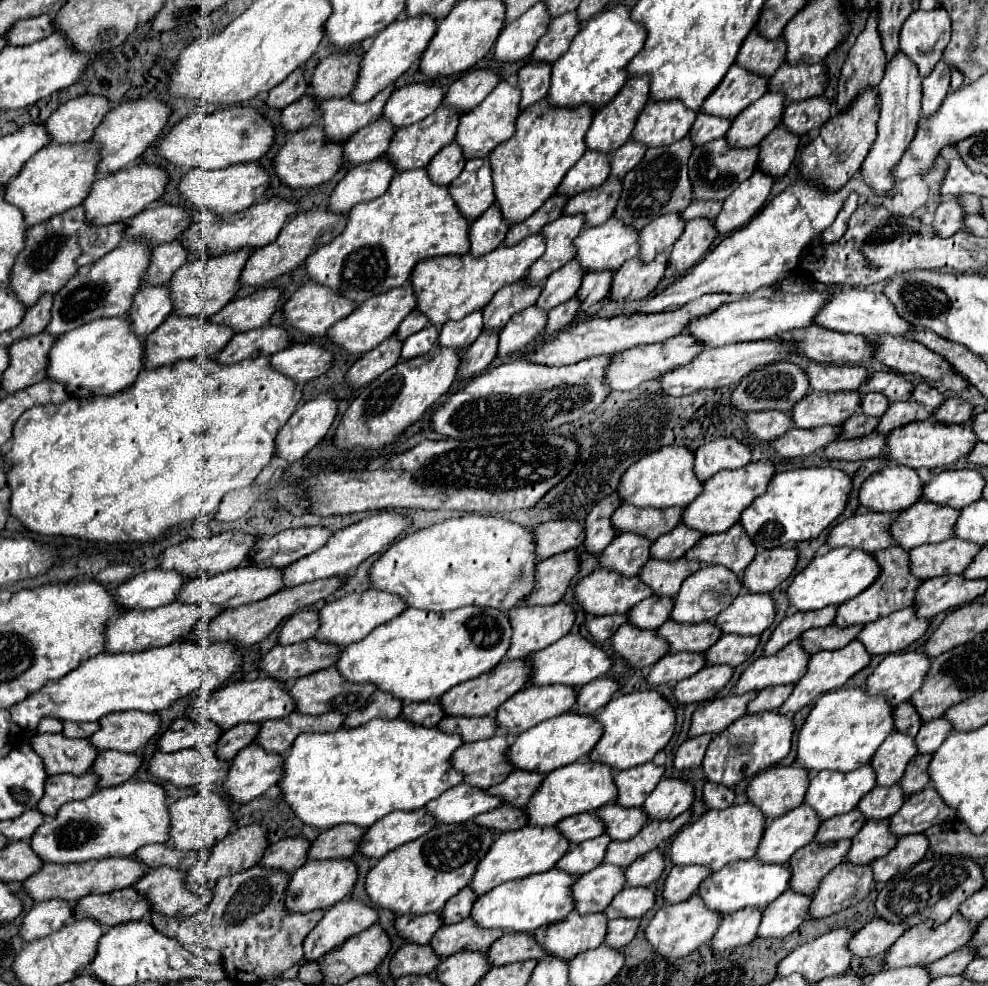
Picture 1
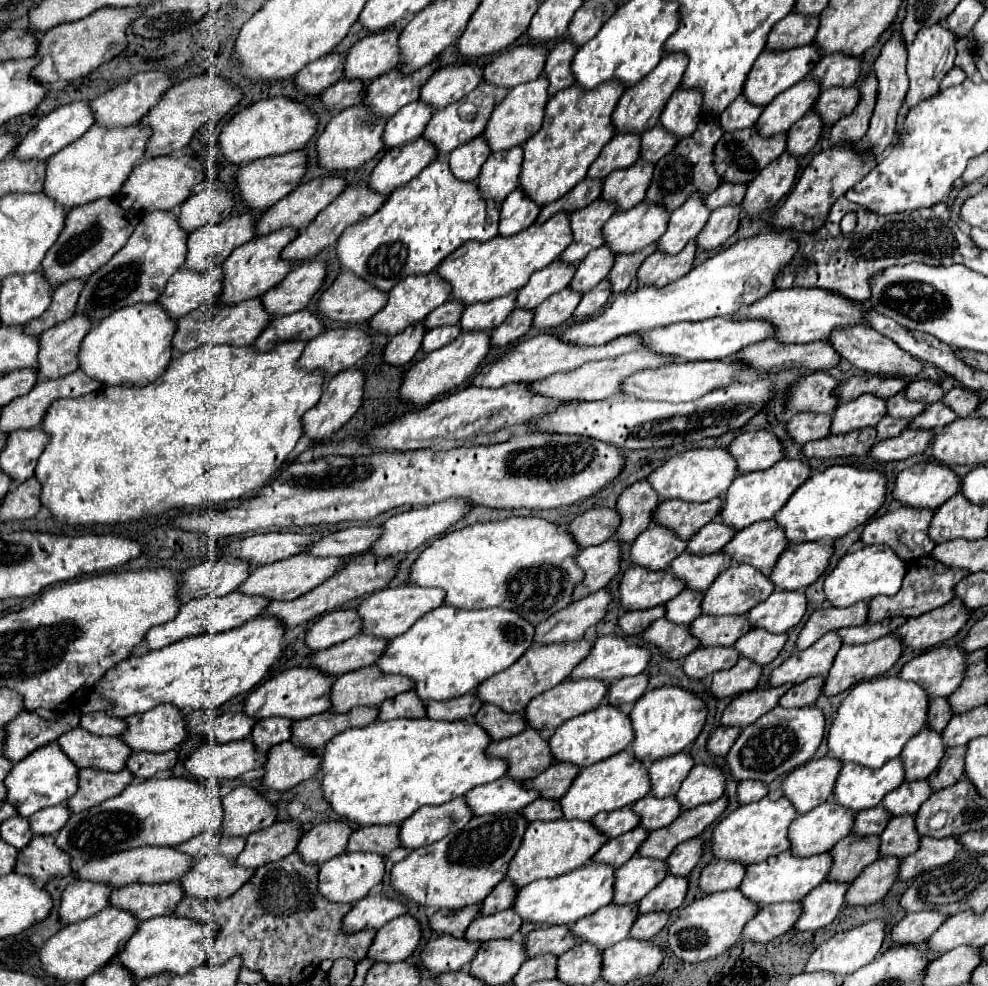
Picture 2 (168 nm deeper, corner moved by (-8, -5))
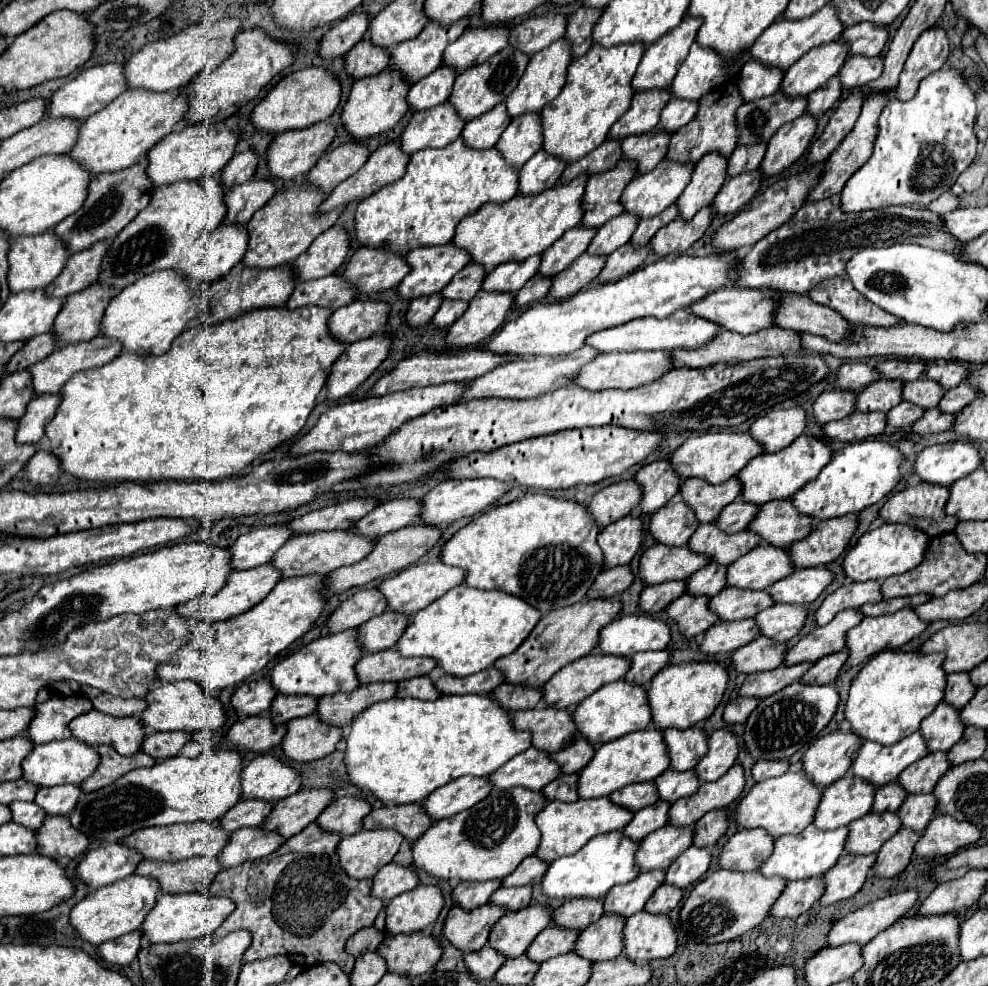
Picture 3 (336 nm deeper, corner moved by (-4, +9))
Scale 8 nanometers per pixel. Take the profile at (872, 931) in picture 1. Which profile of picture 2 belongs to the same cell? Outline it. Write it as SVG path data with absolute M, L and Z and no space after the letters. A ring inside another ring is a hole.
M938 911L908 913L898 925L892 927L894 945L922 945L928 939L928 935L938 931L944 919L948 919L948 915L940 915Z

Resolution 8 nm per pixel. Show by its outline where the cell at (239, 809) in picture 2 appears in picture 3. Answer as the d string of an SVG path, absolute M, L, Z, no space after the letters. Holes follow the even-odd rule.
M276 757L254 759L240 775L240 799L260 799L276 803L300 789L300 775Z

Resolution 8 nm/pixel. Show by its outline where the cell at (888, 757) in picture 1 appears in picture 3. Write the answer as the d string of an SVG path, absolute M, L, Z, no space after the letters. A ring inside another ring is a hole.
M940 703L926 721L920 723L920 735L928 745L928 753L948 751L956 741L960 741L964 725L958 719L958 709Z

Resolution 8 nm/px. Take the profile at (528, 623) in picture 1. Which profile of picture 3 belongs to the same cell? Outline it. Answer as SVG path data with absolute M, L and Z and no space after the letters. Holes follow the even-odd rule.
M628 565L606 569L606 571L602 571L594 579L594 583L590 585L586 597L588 599L598 599L598 597L602 597L602 599L606 597L608 599L608 597L614 597L616 593L620 595L624 589L630 587L632 579L634 579L634 575L632 575L632 571L630 571Z

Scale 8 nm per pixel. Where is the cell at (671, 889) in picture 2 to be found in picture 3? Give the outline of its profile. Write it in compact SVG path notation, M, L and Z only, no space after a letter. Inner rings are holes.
M688 847L666 871L664 871L664 883L676 885L680 889L696 883L710 867L710 851L708 849L696 849Z

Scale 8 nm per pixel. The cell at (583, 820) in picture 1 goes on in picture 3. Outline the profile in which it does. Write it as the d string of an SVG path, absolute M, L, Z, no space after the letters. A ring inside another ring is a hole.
M634 783L634 785L626 785L624 789L618 789L614 791L610 797L608 797L612 803L636 813L652 803L658 801L656 797L656 789L652 789L650 783Z

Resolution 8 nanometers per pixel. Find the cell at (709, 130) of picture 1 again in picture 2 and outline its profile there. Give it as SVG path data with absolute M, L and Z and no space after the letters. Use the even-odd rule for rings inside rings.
M738 95L720 117L724 131L736 131L754 125L762 115L762 109L764 107L752 107L752 103L744 103L744 95Z

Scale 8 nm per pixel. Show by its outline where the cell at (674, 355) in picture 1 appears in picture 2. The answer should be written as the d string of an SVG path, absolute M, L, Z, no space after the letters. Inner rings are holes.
M640 349L640 351L632 351L614 359L600 359L600 361L590 361L580 365L574 371L562 371L556 375L550 375L548 379L540 379L536 383L530 383L528 389L534 395L542 395L542 397L550 397L550 399L558 399L558 401L600 401L600 399L608 399L612 395L616 395L620 391L620 383L630 377L636 371L642 369L654 369L660 365L666 365L668 361L674 361L672 357L660 357L660 355L652 355L652 351Z

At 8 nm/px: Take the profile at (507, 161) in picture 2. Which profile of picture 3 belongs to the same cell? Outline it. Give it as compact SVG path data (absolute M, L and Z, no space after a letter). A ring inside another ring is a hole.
M540 115L516 117L500 135L494 149L512 167L524 165L540 149Z

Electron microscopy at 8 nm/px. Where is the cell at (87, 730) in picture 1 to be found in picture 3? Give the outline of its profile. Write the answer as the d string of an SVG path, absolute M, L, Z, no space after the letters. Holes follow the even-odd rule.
M102 693L96 699L92 699L92 705L96 711L112 717L132 717L132 715L136 717L146 709L144 699L120 699L108 693Z

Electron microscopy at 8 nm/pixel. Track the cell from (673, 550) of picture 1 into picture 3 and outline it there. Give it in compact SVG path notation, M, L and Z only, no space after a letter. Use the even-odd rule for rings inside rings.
M734 499L730 505L726 505L720 511L720 515L714 523L724 533L738 533L738 531L746 529L748 521L752 521L756 511L758 511L758 505L744 505L744 501Z

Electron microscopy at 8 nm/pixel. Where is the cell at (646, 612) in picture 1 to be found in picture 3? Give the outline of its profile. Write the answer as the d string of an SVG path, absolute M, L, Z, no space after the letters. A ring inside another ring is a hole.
M708 565L698 569L692 577L686 579L686 591L692 597L714 597L724 589L724 569L722 565Z

